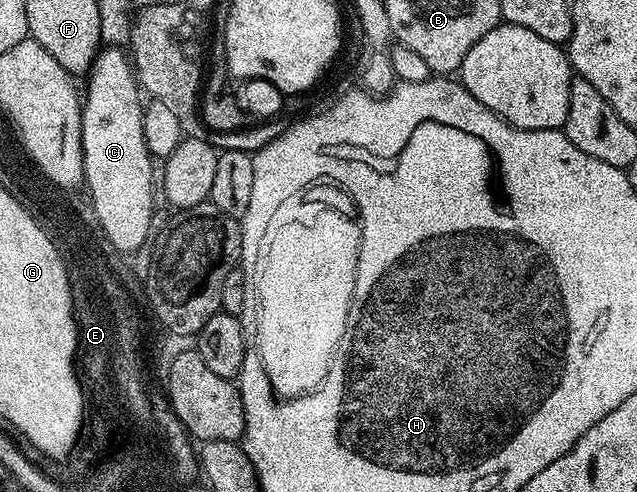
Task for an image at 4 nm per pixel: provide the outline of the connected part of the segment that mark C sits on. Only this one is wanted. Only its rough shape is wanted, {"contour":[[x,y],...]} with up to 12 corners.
{"contour":[[121,54],[81,103],[95,212],[117,246],[150,241],[154,159]]}

